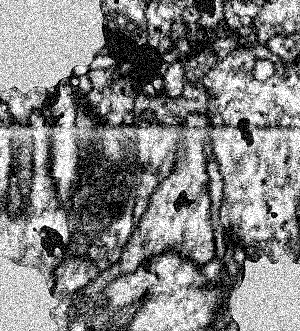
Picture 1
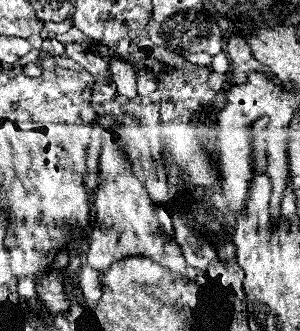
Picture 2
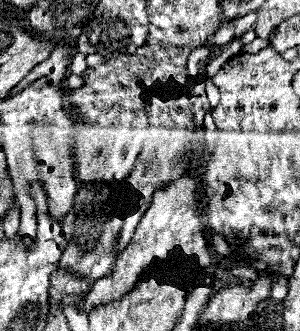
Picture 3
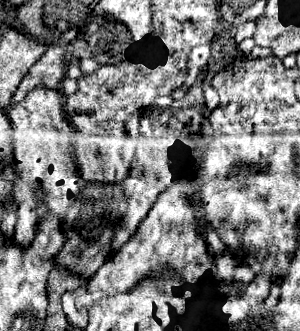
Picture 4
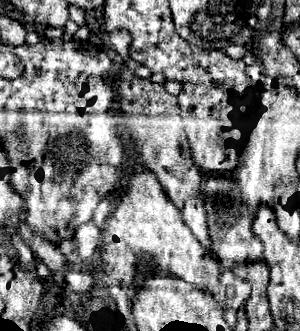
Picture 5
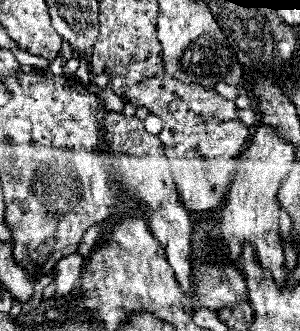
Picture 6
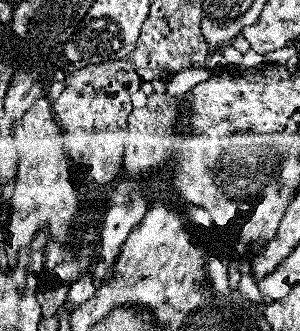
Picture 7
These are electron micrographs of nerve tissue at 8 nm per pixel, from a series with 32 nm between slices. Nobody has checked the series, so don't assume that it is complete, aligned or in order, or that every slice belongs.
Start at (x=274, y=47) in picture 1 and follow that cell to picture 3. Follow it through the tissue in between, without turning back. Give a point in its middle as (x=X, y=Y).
(x=290, y=33)

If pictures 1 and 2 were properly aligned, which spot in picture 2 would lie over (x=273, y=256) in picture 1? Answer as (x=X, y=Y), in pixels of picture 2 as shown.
(x=29, y=257)

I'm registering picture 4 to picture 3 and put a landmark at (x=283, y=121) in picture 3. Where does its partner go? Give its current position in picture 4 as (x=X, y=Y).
(x=289, y=123)

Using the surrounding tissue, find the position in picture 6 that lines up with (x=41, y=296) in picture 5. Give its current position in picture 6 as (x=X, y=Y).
(x=13, y=330)

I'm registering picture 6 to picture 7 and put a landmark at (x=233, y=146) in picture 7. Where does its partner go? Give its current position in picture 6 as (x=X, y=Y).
(x=69, y=163)

